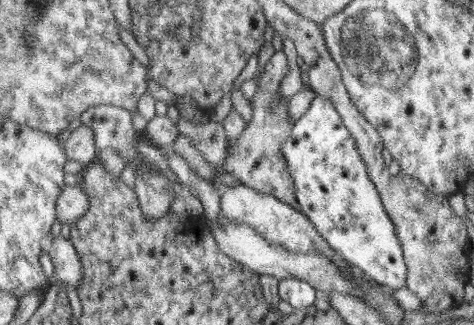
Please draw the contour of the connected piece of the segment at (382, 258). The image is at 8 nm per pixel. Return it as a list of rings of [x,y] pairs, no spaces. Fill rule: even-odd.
[[[317,97],[311,101],[308,110],[293,123],[290,136],[282,145],[282,152],[295,184],[296,200],[303,214],[309,218],[328,246],[335,250],[346,263],[362,270],[378,285],[384,285],[392,291],[406,287],[406,264],[404,264],[401,242],[394,230],[393,222],[390,222],[390,217],[382,206],[378,189],[369,179],[355,138],[345,127],[339,112],[329,98]]]

